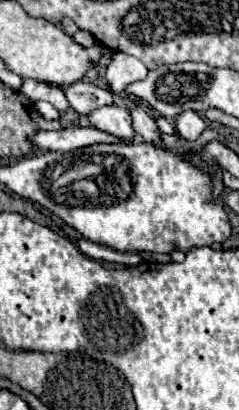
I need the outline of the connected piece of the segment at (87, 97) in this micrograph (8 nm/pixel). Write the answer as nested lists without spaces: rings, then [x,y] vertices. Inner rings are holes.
[[[78,81],[68,85],[64,89],[64,95],[78,113],[90,113],[94,111],[94,107],[106,105],[106,99],[108,99],[108,93],[104,93],[104,101],[102,101],[100,89],[94,89],[94,83],[90,81]]]

